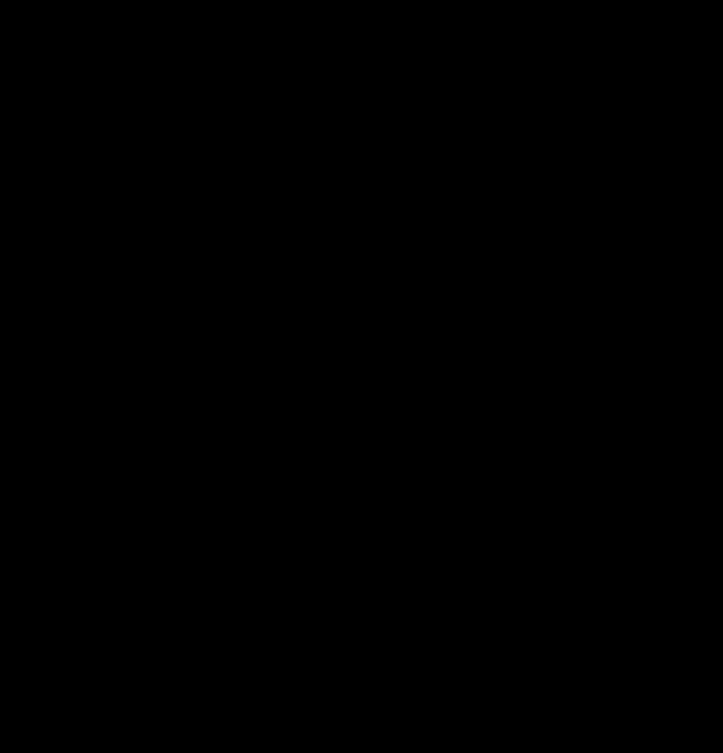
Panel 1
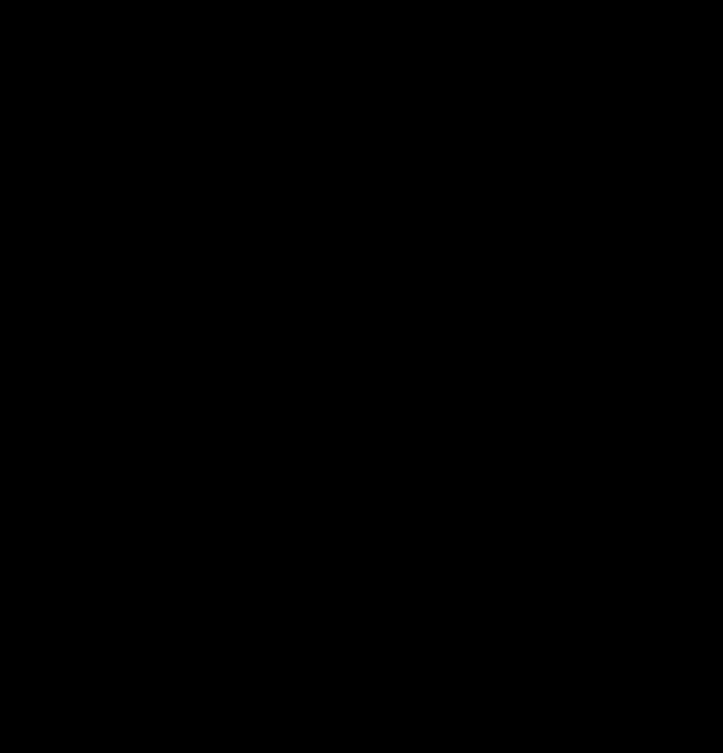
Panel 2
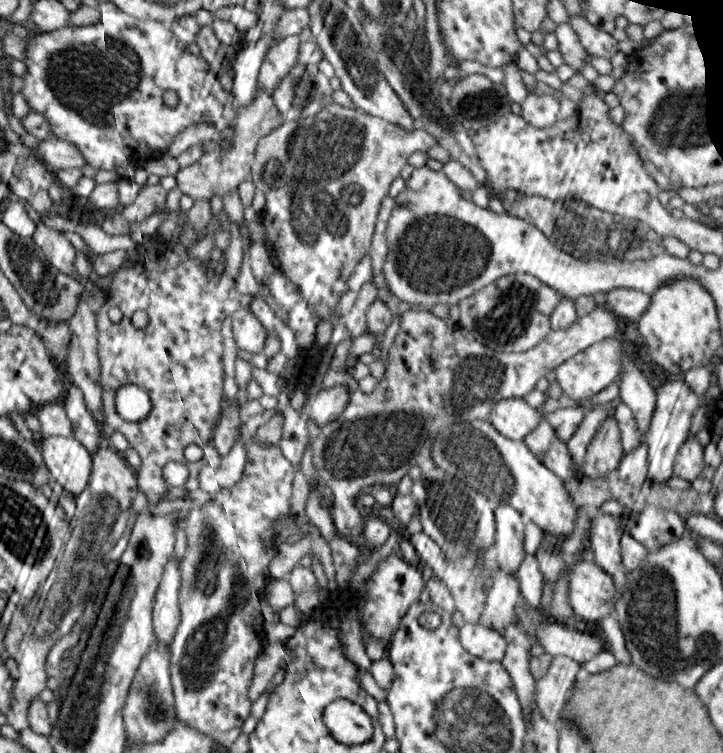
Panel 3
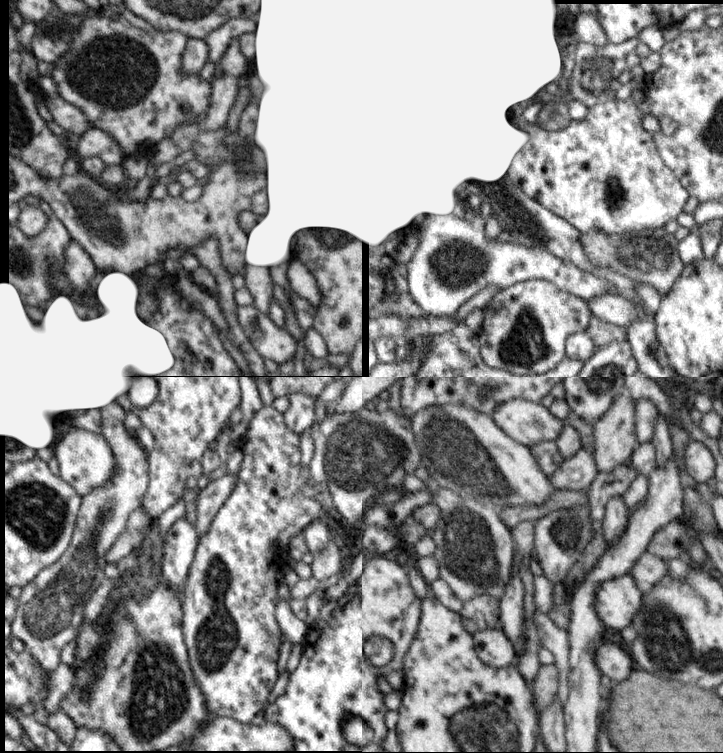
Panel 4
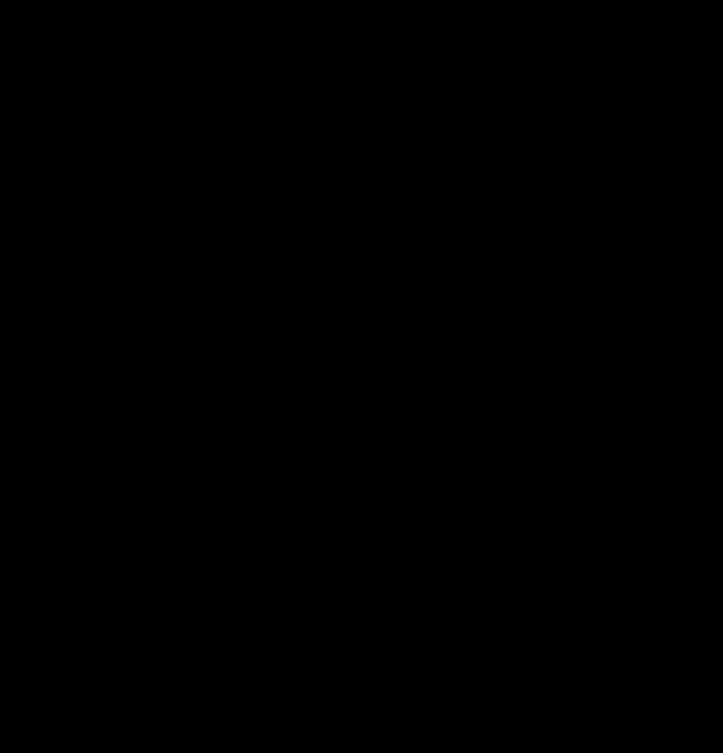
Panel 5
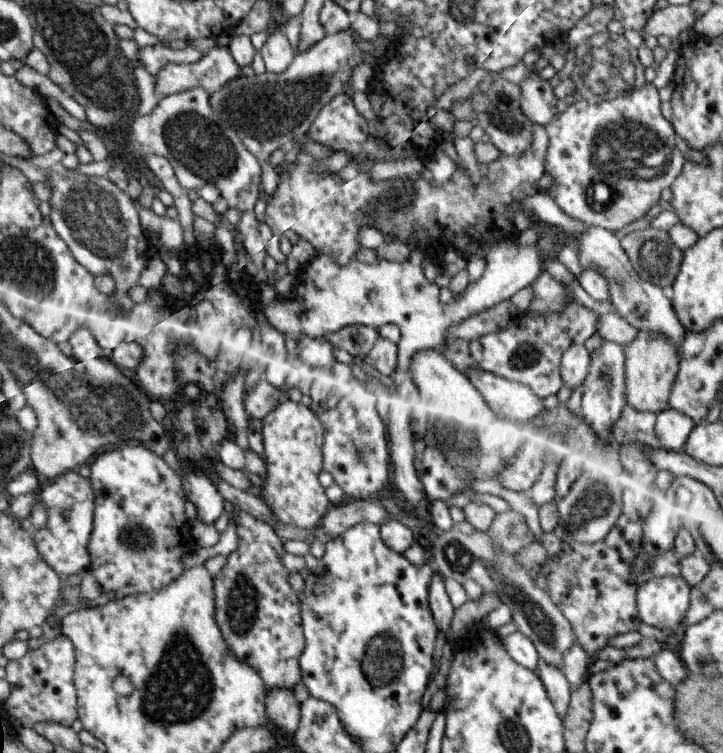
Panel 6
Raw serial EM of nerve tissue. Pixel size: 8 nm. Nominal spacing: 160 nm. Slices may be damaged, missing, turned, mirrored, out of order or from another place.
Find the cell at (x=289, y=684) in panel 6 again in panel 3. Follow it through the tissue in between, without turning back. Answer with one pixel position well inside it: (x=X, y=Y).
(x=228, y=577)

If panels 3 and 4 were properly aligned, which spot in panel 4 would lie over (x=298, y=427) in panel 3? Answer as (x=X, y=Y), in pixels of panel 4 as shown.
(x=305, y=434)

